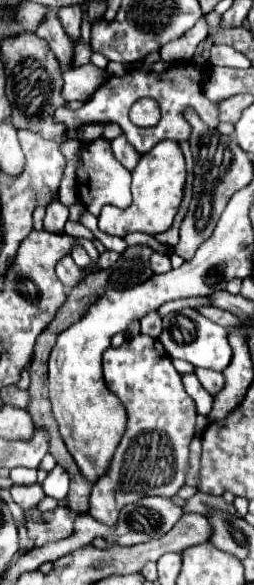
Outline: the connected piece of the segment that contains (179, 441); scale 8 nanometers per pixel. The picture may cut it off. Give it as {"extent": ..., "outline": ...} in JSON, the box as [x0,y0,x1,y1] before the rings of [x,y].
{"extent":[89,334,196,524],"outline":[[[138,334],[128,338],[120,348],[108,348],[102,366],[106,386],[122,400],[128,420],[106,474],[92,486],[89,512],[94,512],[104,524],[116,524],[122,506],[138,502],[142,496],[170,498],[184,486],[196,408],[184,392],[170,356],[166,356],[166,350],[156,338]]]}

